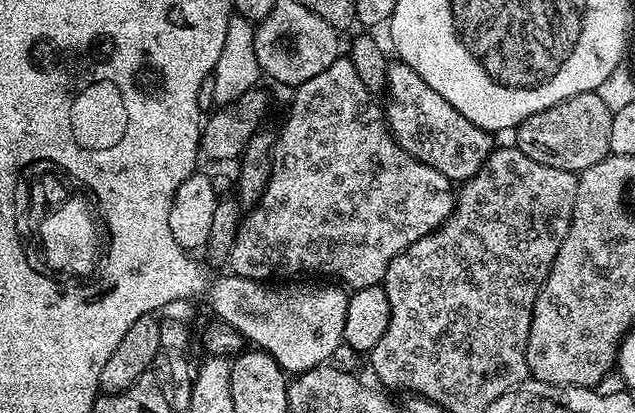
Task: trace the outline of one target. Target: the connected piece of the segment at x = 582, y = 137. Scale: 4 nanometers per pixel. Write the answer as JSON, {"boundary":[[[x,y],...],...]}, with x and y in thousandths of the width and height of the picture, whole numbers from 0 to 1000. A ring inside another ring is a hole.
{"boundary":[[[942,220],[902,228],[871,257],[827,286],[817,298],[817,308],[809,312],[809,356],[817,358],[820,373],[839,383],[839,392],[852,392],[852,402],[871,402],[877,412],[890,412],[907,421],[918,416],[940,392],[946,392],[962,368],[959,315],[962,312],[965,262],[964,254],[956,254],[943,230]]]}

